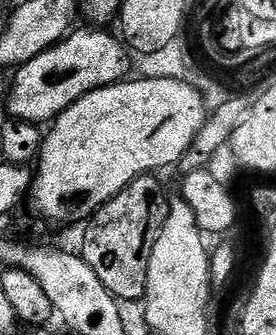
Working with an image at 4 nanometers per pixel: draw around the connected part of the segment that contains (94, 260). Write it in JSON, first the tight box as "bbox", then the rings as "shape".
{"bbox":[84,174,170,304],"shape":[[[151,174],[130,181],[122,193],[114,196],[109,203],[102,204],[85,226],[88,228],[84,231],[84,260],[94,273],[98,273],[98,281],[106,285],[108,292],[125,304],[144,298],[150,253],[168,216],[170,195],[164,192],[163,185],[156,179],[159,178]]]}

